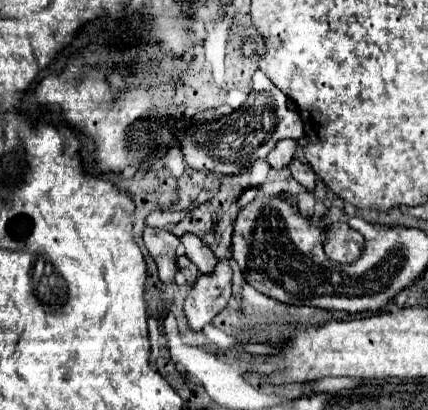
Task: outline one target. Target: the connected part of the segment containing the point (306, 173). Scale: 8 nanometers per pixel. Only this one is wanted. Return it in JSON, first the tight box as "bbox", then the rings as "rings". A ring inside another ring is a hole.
{"bbox":[289,160,315,190],"rings":[[[291,160],[289,170],[291,170],[291,176],[293,176],[301,186],[305,186],[307,190],[315,190],[315,172],[311,170],[309,164],[303,164],[303,162],[299,162],[299,160]]]}

